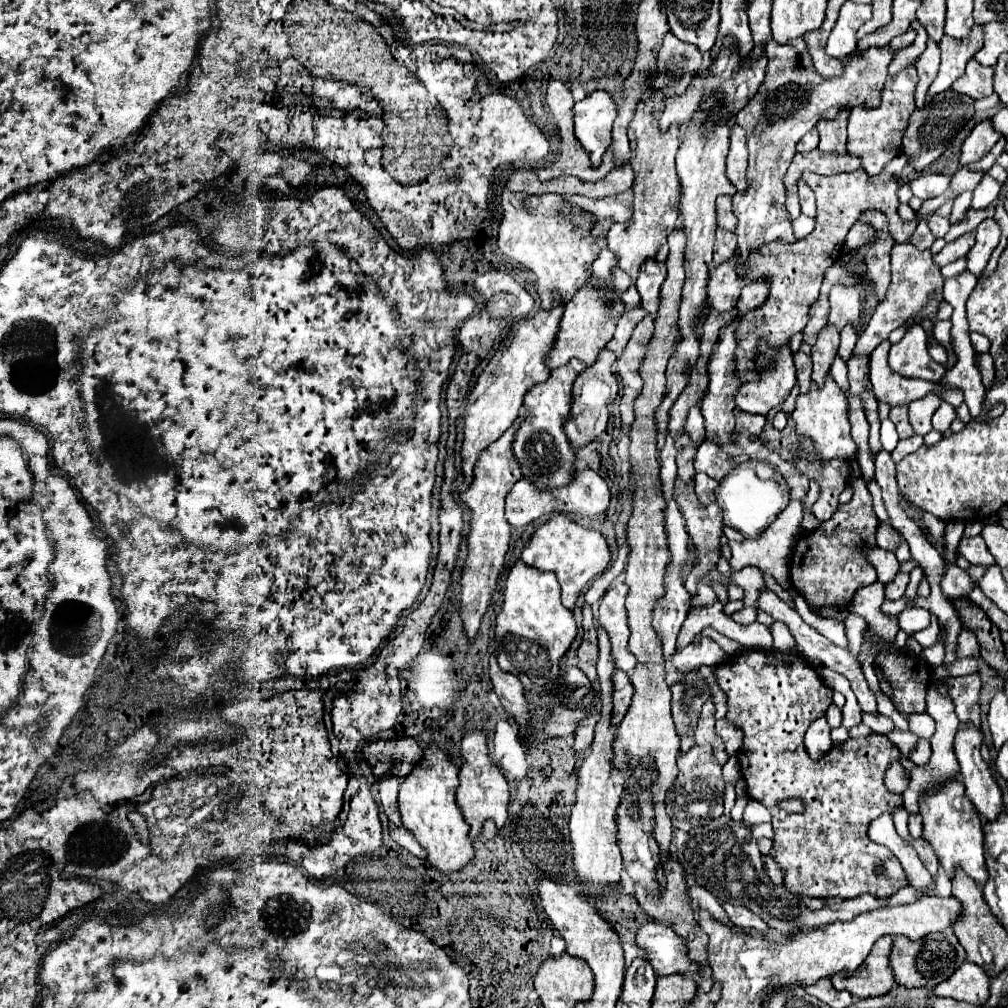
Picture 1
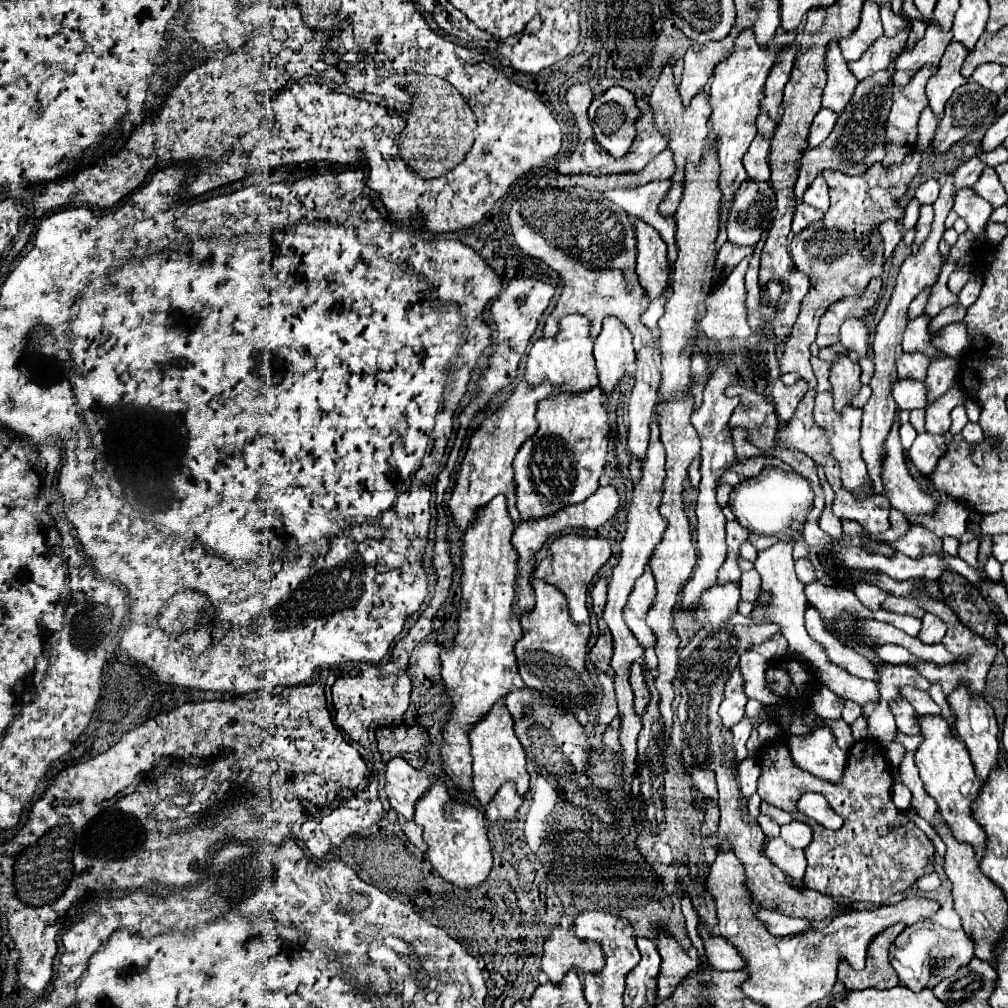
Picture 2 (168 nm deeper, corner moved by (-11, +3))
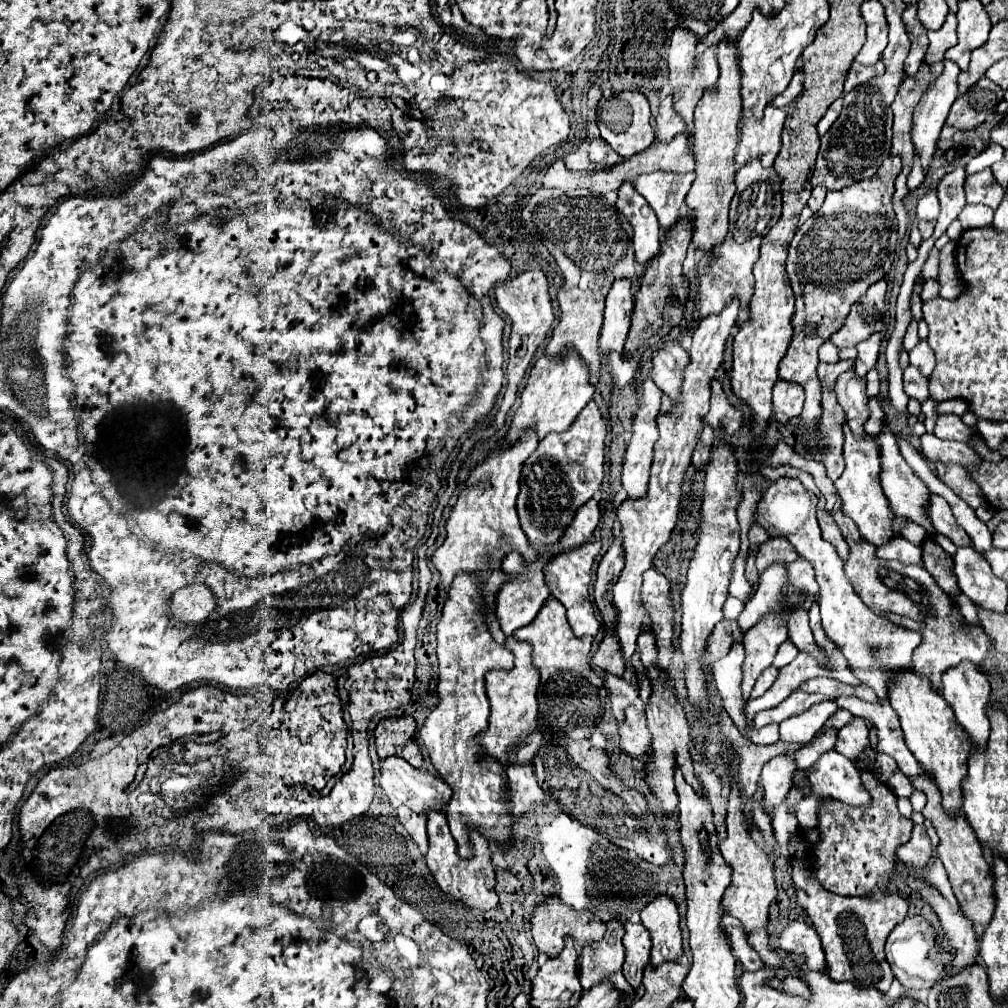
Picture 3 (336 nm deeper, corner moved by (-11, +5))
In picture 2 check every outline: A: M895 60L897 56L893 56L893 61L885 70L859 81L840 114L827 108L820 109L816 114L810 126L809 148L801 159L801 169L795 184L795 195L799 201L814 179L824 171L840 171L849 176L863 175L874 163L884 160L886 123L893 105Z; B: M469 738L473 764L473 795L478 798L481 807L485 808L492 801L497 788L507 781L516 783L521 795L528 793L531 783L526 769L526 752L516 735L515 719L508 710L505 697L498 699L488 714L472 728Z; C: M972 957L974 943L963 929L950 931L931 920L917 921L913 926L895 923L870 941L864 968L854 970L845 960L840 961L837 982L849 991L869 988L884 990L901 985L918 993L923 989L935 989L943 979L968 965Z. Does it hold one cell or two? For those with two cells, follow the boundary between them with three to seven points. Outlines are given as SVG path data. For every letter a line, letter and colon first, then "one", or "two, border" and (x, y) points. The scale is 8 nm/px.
A: two, border (839, 114), (827, 136), (818, 144), (809, 148)
B: one
C: two, border (907, 926), (891, 942), (888, 949), (889, 964), (900, 984)

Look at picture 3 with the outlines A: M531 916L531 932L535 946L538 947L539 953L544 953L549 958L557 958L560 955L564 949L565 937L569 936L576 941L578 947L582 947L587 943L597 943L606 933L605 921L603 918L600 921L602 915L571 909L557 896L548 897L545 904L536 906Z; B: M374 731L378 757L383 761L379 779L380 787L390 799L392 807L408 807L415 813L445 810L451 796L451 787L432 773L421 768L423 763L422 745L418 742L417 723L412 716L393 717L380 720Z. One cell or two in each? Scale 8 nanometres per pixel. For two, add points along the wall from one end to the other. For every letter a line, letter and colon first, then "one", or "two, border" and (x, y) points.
A: one
B: two, border (382, 760), (390, 755), (396, 755), (405, 758), (413, 766), (420, 768)

